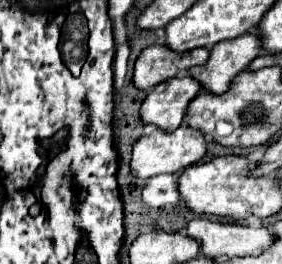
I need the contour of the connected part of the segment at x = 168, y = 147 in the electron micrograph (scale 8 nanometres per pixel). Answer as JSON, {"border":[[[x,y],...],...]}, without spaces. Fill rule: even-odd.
{"border":[[[184,124],[180,128],[176,128],[174,132],[160,132],[154,130],[152,134],[142,136],[132,150],[132,174],[136,178],[152,178],[158,174],[174,174],[180,172],[196,162],[200,162],[200,158],[206,154],[206,140],[204,136],[200,136],[200,132],[196,132],[194,128],[184,128]]]}

